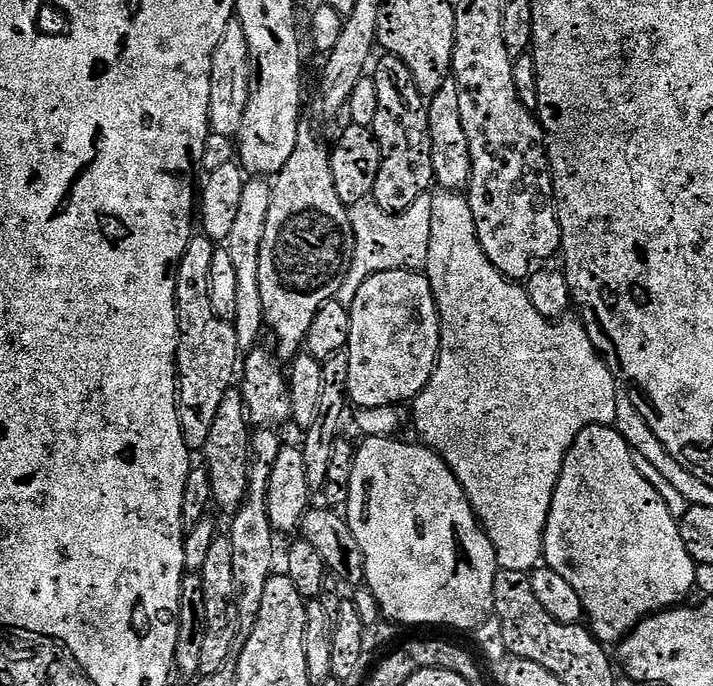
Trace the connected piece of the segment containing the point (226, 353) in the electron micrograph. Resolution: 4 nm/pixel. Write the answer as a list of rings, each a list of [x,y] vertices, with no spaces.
[[[203,234],[193,235],[192,241],[186,246],[186,250],[182,254],[180,263],[175,265],[174,268],[174,281],[176,283],[176,318],[180,322],[180,341],[176,347],[176,375],[178,377],[178,407],[180,410],[180,428],[184,432],[184,442],[188,445],[189,449],[200,450],[203,449],[204,443],[208,440],[208,435],[210,434],[210,426],[214,422],[214,414],[218,410],[218,406],[226,398],[226,392],[224,392],[224,383],[228,380],[228,375],[232,372],[232,367],[237,367],[238,356],[236,360],[236,355],[238,355],[238,349],[236,347],[236,333],[237,329],[233,327],[231,323],[223,321],[220,317],[217,305],[214,303],[213,297],[212,300],[208,297],[208,283],[213,283],[214,280],[214,265],[218,260],[218,248],[213,240],[208,236]]]

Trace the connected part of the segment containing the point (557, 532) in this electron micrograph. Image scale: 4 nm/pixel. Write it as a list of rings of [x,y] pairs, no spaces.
[[[591,424],[586,426],[575,436],[574,442],[568,448],[564,456],[563,468],[559,474],[559,480],[552,495],[551,508],[548,511],[547,526],[544,527],[544,547],[542,549],[542,560],[547,567],[557,571],[558,574],[570,582],[574,588],[574,593],[581,599],[583,615],[586,617],[587,627],[593,636],[605,646],[615,645],[646,616],[651,616],[653,612],[662,612],[673,606],[679,605],[680,600],[688,591],[696,588],[695,572],[697,561],[687,553],[686,546],[680,537],[680,526],[677,517],[672,517],[672,512],[668,509],[669,501],[661,496],[658,490],[651,485],[641,472],[641,465],[634,461],[634,452],[629,447],[627,441],[617,432],[615,427],[606,424]]]

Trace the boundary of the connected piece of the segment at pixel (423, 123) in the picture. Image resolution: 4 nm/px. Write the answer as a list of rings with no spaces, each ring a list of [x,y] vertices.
[[[383,55],[382,62],[374,70],[376,98],[380,102],[370,127],[380,147],[381,163],[378,176],[375,178],[370,196],[371,199],[380,196],[410,196],[411,205],[422,192],[429,191],[434,182],[432,174],[432,159],[429,158],[430,126],[428,110],[414,88],[409,89],[407,98],[400,92],[393,70],[401,65],[397,56]]]

